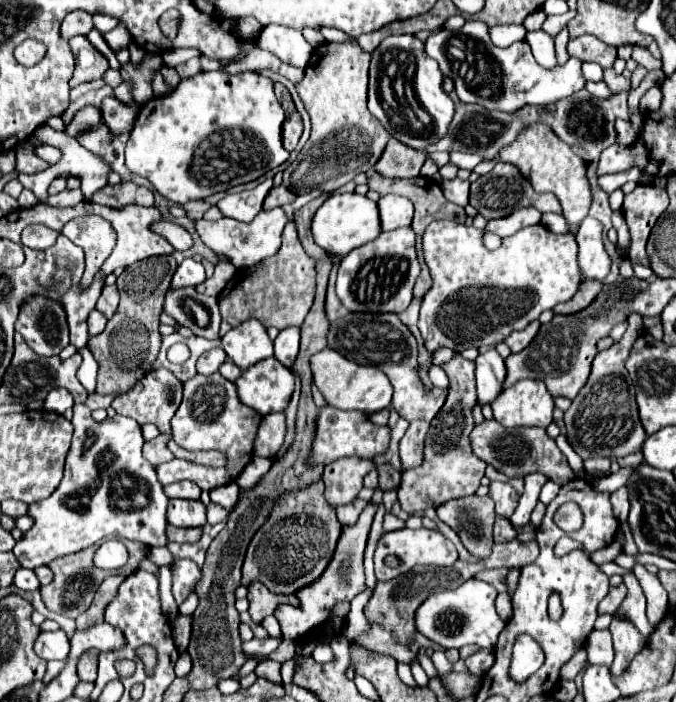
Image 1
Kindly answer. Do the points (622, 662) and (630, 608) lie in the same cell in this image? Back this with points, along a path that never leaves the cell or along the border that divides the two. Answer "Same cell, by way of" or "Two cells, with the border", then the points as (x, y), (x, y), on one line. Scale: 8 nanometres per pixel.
Two cells, with the border (614, 616), (619, 618), (619, 620), (626, 620), (632, 623), (632, 625), (641, 633), (641, 638), (644, 638), (646, 641)

